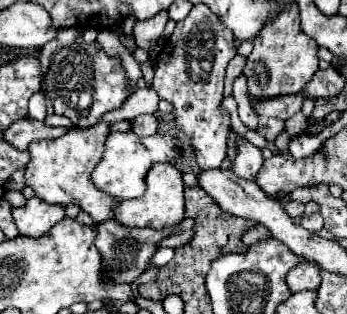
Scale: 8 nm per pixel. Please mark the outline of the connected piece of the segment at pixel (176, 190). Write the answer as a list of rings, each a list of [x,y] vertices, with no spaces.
[[[157,163],[151,167],[147,179],[147,189],[141,197],[123,201],[115,211],[115,219],[127,227],[151,227],[151,229],[167,229],[175,231],[185,219],[185,183],[177,167],[169,163]]]

